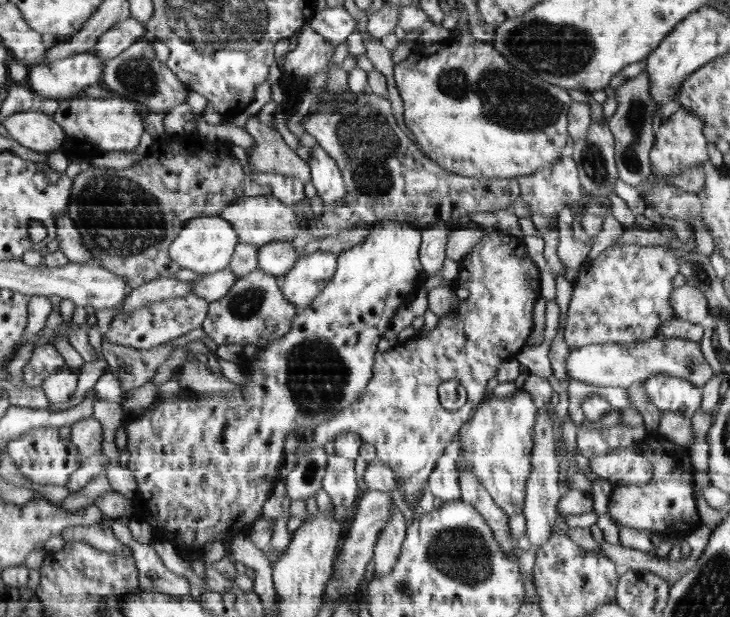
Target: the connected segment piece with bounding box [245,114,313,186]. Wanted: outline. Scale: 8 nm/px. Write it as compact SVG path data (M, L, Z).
M253 114L245 126L253 138L257 140L257 148L251 154L251 162L257 170L281 174L289 178L299 178L305 186L313 184L313 170L303 158L295 154L295 150L287 144L283 134L267 124L261 124L259 116Z

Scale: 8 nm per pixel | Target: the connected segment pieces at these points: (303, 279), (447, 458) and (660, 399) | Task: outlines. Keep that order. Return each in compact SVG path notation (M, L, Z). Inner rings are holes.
M313 252L299 256L295 268L281 278L281 290L299 310L311 306L339 270L339 254Z
M449 448L449 452L445 452L437 464L435 464L435 470L431 472L429 480L427 480L427 488L429 492L439 498L441 502L457 502L461 492L459 492L459 474L455 470L455 464L453 464L455 456Z
M657 376L649 378L641 384L651 398L651 402L663 412L675 412L683 418L693 418L695 410L701 408L703 394L697 386L693 386L689 380L671 378L671 376Z

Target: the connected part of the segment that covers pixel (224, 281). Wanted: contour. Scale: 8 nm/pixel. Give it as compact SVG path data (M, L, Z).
M225 268L217 274L209 274L209 276L197 276L193 282L193 294L205 298L207 302L219 302L223 300L231 288L235 288L235 284L239 282L239 278L235 276L235 272L231 268Z

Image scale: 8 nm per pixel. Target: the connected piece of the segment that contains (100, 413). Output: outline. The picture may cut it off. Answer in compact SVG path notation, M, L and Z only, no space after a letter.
M97 400L93 406L93 418L101 422L103 428L103 444L101 444L101 454L107 454L111 464L107 470L107 478L111 482L111 486L115 488L115 492L125 494L127 498L137 498L139 494L139 482L135 478L135 474L129 468L121 468L117 464L117 448L115 448L115 432L119 426L123 426L125 420L125 412L121 408L121 402L105 402L105 400Z

